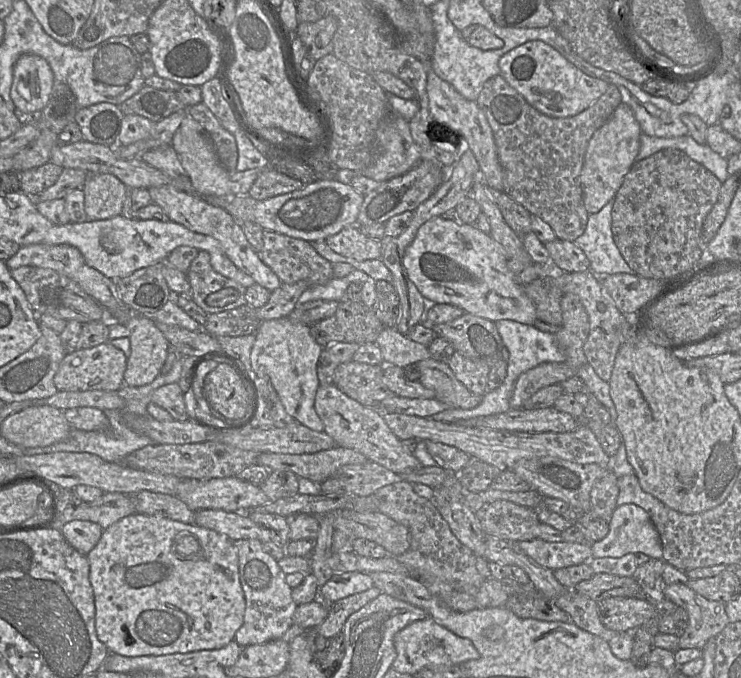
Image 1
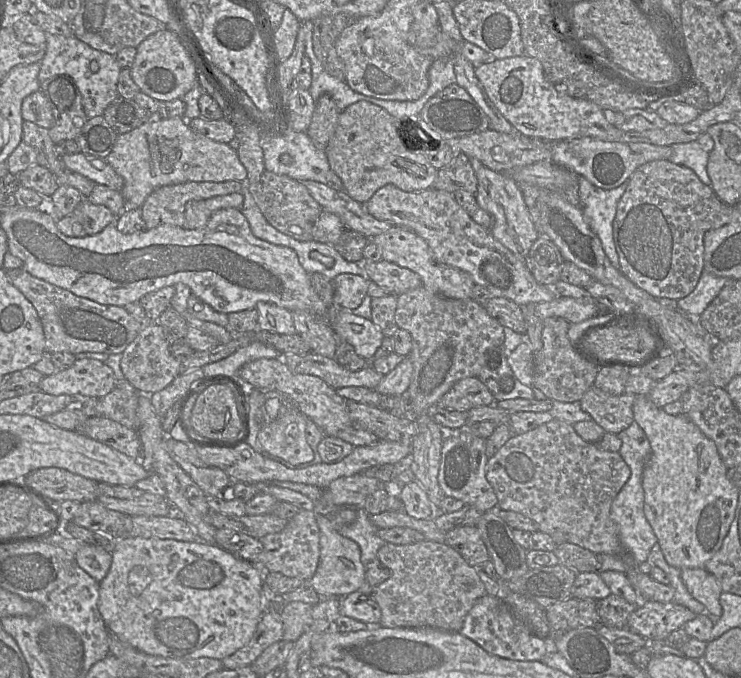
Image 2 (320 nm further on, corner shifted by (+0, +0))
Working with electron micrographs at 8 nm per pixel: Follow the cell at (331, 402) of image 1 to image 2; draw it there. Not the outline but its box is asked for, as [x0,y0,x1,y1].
[238,358,353,437]

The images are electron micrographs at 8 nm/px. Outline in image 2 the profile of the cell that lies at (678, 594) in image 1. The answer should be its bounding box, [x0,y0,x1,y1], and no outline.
[486,418,630,558]

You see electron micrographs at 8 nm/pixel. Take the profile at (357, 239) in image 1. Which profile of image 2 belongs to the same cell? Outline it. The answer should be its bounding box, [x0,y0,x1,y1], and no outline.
[361,259,422,296]

